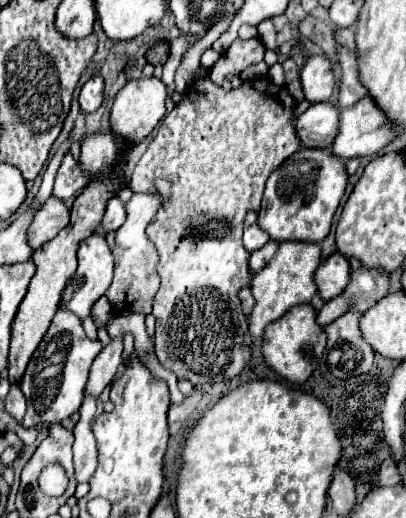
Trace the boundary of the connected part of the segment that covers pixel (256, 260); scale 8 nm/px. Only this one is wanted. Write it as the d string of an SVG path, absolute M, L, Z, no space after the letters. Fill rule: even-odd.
M269 241L265 247L257 249L251 253L249 257L249 273L257 273L263 269L263 265L269 261L269 257L273 257L277 251L277 243L275 241Z

